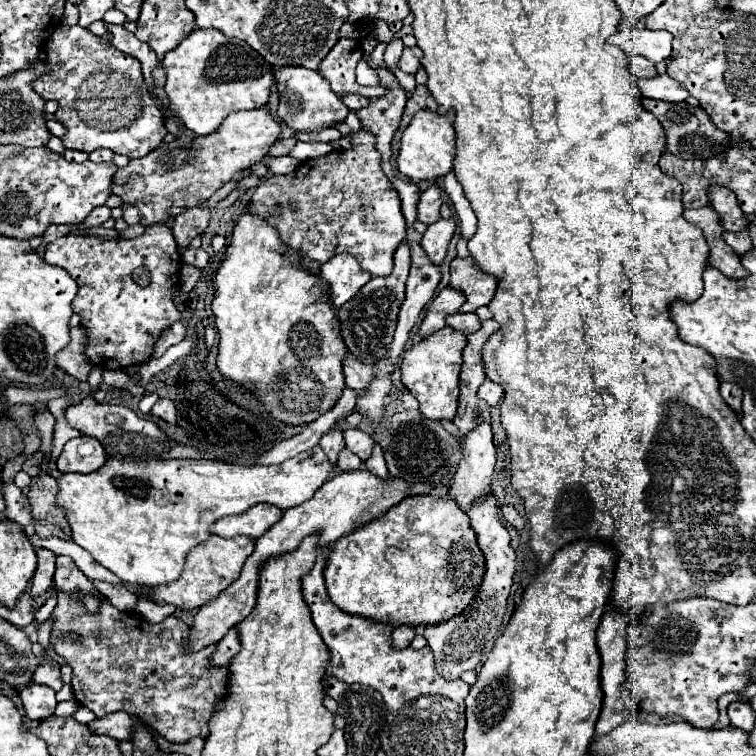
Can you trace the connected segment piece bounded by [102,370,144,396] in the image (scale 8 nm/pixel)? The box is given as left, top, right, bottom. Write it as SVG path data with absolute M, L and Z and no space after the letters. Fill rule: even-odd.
M104 370L102 372L102 382L110 384L110 386L116 386L116 388L126 388L132 394L140 394L140 396L144 394L144 388L138 388L136 382L126 376L124 370Z

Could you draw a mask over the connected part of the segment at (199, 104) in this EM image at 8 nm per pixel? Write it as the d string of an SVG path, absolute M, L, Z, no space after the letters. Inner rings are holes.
M192 30L174 50L170 50L162 68L166 72L166 94L170 108L182 118L184 126L198 136L218 132L222 120L236 110L262 108L274 84L272 66L244 40L226 38L218 30Z

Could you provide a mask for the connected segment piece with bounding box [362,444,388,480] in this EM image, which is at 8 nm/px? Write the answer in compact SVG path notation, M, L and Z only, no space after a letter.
M374 444L374 450L372 450L372 456L364 462L362 466L364 470L376 474L378 478L386 480L388 478L388 472L386 472L386 462L384 462L384 456L382 456L382 448L378 444Z

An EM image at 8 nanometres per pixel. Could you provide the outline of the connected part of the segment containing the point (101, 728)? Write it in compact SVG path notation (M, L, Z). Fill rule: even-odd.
M116 712L116 714L110 714L110 716L104 716L104 718L96 718L88 724L90 732L94 734L106 734L106 736L112 736L116 740L128 740L130 738L130 730L134 726L134 718L126 712Z

